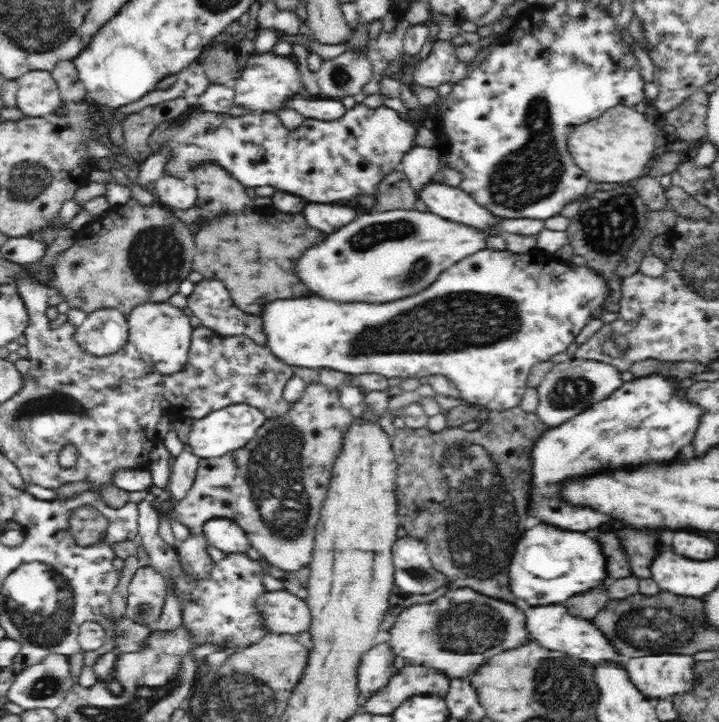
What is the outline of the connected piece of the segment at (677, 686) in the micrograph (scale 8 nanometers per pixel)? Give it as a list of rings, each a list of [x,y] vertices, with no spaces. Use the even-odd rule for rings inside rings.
[[[660,653],[624,660],[630,680],[653,700],[686,692],[693,685],[692,655]]]

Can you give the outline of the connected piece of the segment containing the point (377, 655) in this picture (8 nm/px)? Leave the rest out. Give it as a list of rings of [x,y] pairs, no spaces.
[[[386,642],[378,644],[362,655],[357,670],[360,706],[363,700],[368,700],[376,692],[380,692],[388,684],[390,678],[397,674],[394,658],[395,656],[392,656]]]

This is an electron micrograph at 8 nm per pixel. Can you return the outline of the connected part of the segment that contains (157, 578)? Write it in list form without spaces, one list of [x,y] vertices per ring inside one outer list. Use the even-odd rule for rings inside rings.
[[[152,567],[136,570],[127,588],[125,614],[143,625],[152,626],[160,616],[167,584],[165,577]]]

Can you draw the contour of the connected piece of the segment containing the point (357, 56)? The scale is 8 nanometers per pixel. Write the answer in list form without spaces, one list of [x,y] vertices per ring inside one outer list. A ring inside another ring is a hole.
[[[367,25],[358,26],[353,32],[349,45],[352,51],[325,60],[314,75],[318,80],[320,96],[325,98],[344,98],[362,94],[364,86],[372,80],[372,63],[367,59]]]

